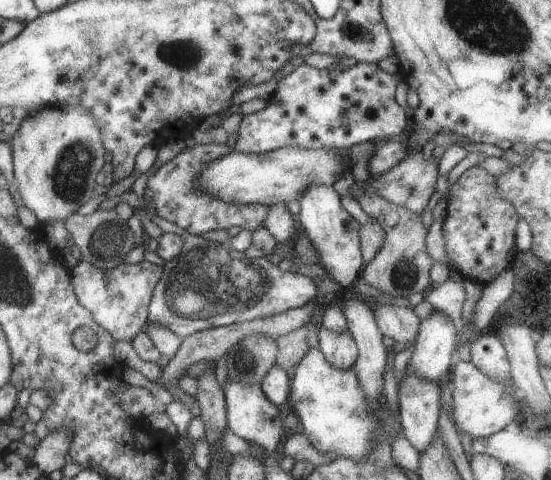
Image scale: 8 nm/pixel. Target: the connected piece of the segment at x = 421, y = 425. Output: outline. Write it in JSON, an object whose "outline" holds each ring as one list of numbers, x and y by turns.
{"outline":[[405,370,396,393,402,435,418,453,422,452,437,432,440,412,438,383]]}

